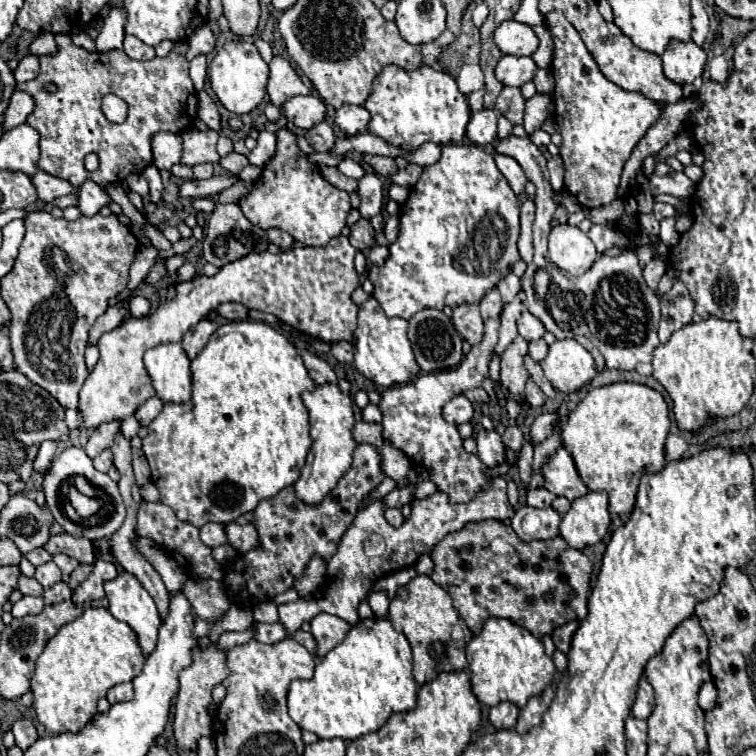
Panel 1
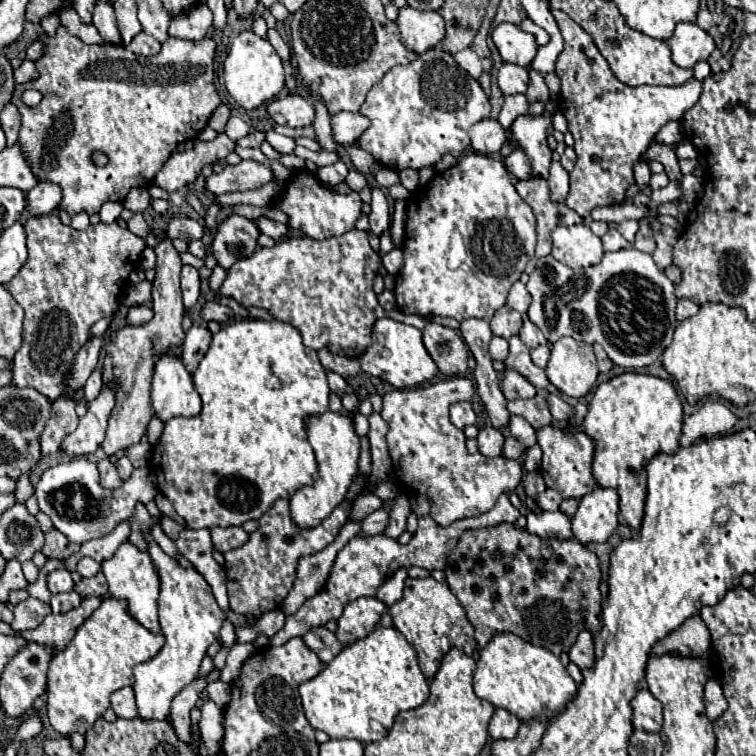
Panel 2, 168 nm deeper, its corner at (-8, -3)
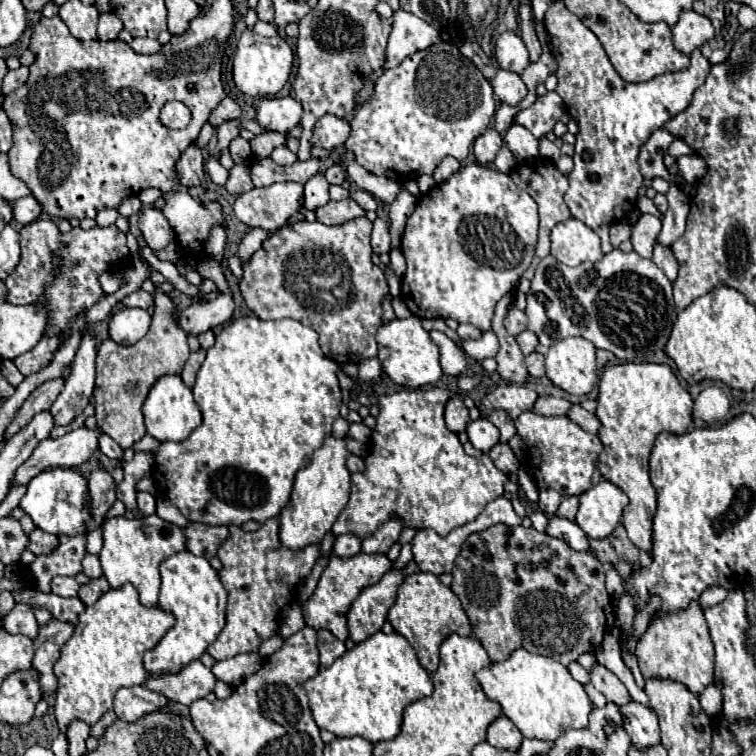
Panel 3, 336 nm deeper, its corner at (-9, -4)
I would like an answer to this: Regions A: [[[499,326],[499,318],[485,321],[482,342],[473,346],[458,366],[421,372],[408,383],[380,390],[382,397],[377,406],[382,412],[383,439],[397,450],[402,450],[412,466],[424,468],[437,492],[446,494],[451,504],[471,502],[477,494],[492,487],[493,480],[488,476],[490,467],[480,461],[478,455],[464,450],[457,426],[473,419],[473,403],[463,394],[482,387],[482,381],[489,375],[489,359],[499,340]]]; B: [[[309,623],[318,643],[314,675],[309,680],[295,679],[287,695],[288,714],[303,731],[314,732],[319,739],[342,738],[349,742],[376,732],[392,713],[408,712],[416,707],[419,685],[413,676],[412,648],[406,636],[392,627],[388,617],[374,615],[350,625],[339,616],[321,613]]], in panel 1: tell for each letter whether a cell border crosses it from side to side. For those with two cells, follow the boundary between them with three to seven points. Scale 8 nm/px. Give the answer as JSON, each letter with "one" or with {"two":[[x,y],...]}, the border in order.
{"A":{"two":[[462,395],[454,396],[441,409],[441,415],[456,426]]},"B":{"two":[[352,625],[343,638],[318,660]]}}

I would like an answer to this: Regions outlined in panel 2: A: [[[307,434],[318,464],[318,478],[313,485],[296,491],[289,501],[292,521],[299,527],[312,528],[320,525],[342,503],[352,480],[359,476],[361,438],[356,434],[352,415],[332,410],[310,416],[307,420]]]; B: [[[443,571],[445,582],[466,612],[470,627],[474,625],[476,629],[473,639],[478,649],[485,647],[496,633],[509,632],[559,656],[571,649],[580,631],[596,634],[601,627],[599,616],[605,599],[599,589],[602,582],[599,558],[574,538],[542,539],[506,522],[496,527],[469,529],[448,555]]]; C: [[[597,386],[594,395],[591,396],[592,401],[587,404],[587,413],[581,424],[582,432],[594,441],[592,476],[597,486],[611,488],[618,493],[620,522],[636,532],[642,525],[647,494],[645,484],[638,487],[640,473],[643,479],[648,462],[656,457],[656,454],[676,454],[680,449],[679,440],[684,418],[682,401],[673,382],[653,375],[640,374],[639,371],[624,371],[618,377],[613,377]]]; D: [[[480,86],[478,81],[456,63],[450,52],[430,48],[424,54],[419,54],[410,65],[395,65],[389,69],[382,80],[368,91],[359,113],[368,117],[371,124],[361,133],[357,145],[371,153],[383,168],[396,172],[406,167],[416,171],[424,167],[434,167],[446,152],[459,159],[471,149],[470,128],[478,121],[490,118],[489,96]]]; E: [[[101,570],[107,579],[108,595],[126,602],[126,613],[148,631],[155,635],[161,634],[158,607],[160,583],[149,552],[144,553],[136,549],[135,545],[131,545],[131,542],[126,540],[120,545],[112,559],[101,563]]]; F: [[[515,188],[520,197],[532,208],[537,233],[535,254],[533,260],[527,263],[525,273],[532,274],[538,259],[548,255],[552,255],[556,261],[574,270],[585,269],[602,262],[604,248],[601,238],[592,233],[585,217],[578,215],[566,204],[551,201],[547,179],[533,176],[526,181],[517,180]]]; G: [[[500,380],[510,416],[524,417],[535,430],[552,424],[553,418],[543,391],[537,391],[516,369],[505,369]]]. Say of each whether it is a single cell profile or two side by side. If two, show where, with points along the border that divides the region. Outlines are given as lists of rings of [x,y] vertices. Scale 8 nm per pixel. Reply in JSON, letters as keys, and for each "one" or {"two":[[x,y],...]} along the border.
{"A":"one","B":"one","C":"one","D":"one","E":"one","F":{"two":[[584,221],[557,226],[550,234],[551,254]]},"G":{"two":[[538,391],[529,398],[507,400]]}}

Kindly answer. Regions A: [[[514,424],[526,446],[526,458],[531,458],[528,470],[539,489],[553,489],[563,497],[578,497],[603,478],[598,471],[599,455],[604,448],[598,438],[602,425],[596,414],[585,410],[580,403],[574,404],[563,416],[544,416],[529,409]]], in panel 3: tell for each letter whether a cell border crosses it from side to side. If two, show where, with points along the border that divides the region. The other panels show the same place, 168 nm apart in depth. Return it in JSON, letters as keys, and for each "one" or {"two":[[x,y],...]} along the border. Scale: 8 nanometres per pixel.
{"A":{"two":[[565,415],[586,431],[597,435]]}}

